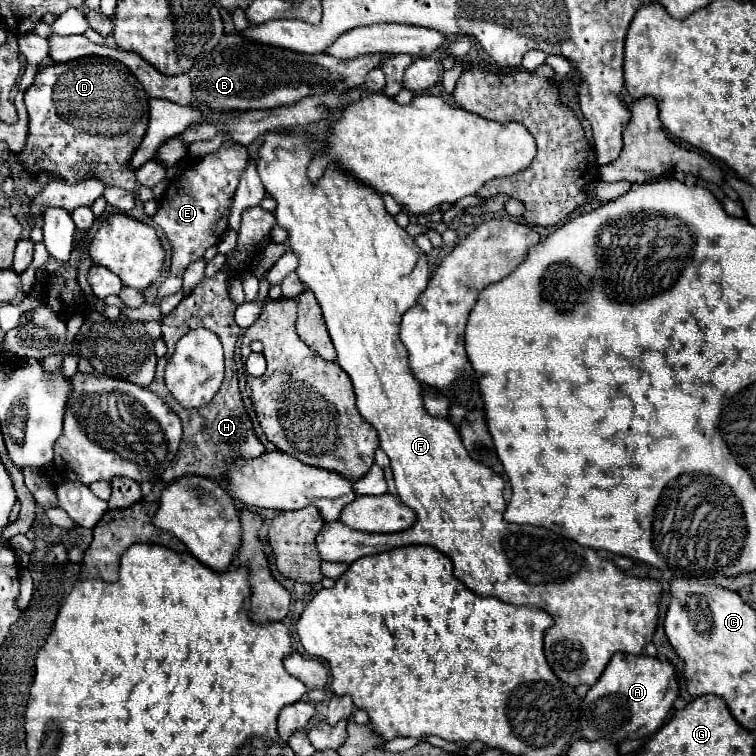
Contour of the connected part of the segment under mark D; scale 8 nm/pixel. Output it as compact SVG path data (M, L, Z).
M85 56L65 64L45 66L37 72L29 92L25 92L25 104L29 110L29 136L17 154L17 162L31 176L53 172L53 178L67 178L67 182L99 176L105 186L121 186L129 192L137 190L135 168L129 166L129 158L141 144L149 124L149 94L125 64L101 56Z

